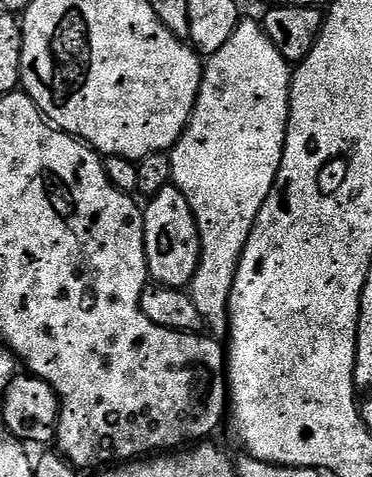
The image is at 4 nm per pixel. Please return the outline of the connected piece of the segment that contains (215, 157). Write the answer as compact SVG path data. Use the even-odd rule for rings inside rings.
M244 18L229 41L206 60L189 137L176 141L169 152L171 182L189 201L201 241L201 257L189 294L204 324L215 331L228 330L231 290L239 259L281 165L292 74L292 68L273 49L273 41L269 41L262 26Z

